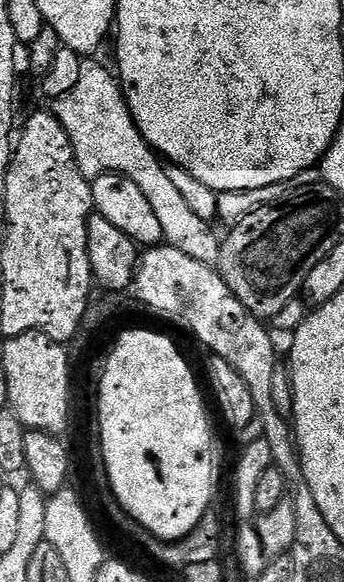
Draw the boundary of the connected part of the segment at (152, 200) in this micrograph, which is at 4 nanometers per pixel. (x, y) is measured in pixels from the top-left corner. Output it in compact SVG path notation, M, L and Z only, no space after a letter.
M83 63L76 87L73 90L68 90L68 94L64 94L58 99L53 105L52 111L58 117L60 126L64 126L64 130L72 142L76 162L87 180L93 182L97 176L111 174L128 177L132 182L136 182L136 186L140 186L144 198L148 198L148 202L152 205L152 210L160 222L163 241L169 247L184 250L184 254L188 254L188 258L196 258L196 262L213 265L217 261L220 236L217 236L202 220L211 219L213 221L217 217L219 193L204 186L204 182L192 178L192 174L188 174L183 168L167 167L163 163L158 153L140 134L130 113L130 107L126 105L126 98L122 94L122 85L111 69L109 72L102 64Z

